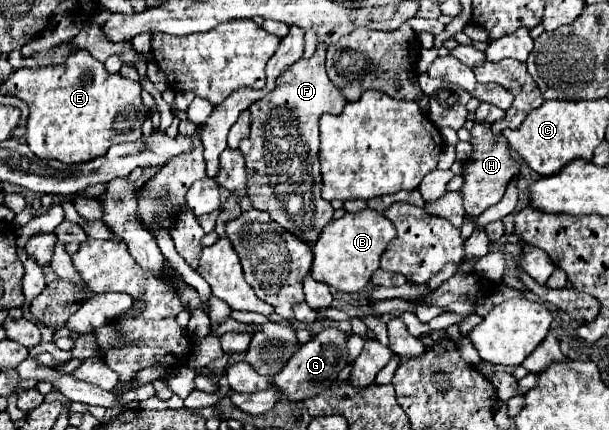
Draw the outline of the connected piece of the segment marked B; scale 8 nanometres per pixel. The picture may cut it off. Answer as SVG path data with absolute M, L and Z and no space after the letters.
M371 208L357 214L347 212L343 218L329 222L321 230L313 248L311 276L317 282L337 288L339 292L361 292L371 280L373 272L379 268L379 258L391 238L395 238L395 228L381 212Z

